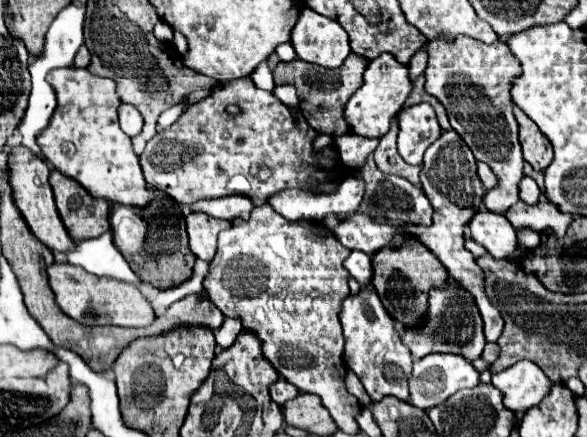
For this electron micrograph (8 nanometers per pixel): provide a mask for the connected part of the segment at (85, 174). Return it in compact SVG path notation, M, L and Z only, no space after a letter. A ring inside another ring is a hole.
M57 68L49 72L47 82L57 96L57 108L49 126L37 136L45 160L67 178L79 182L93 198L145 208L155 196L143 180L139 158L133 152L131 138L119 128L117 110L121 98L111 78L93 76L87 68Z

